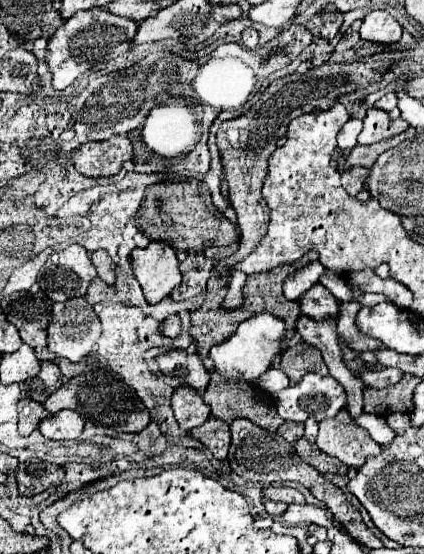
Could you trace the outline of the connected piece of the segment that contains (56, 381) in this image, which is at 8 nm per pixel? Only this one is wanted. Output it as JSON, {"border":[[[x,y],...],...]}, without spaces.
{"border":[[[42,361],[42,371],[38,373],[38,377],[28,379],[24,385],[28,389],[28,397],[44,403],[56,389],[60,389],[60,385],[64,383],[64,375],[60,373],[58,365],[54,361]]]}

